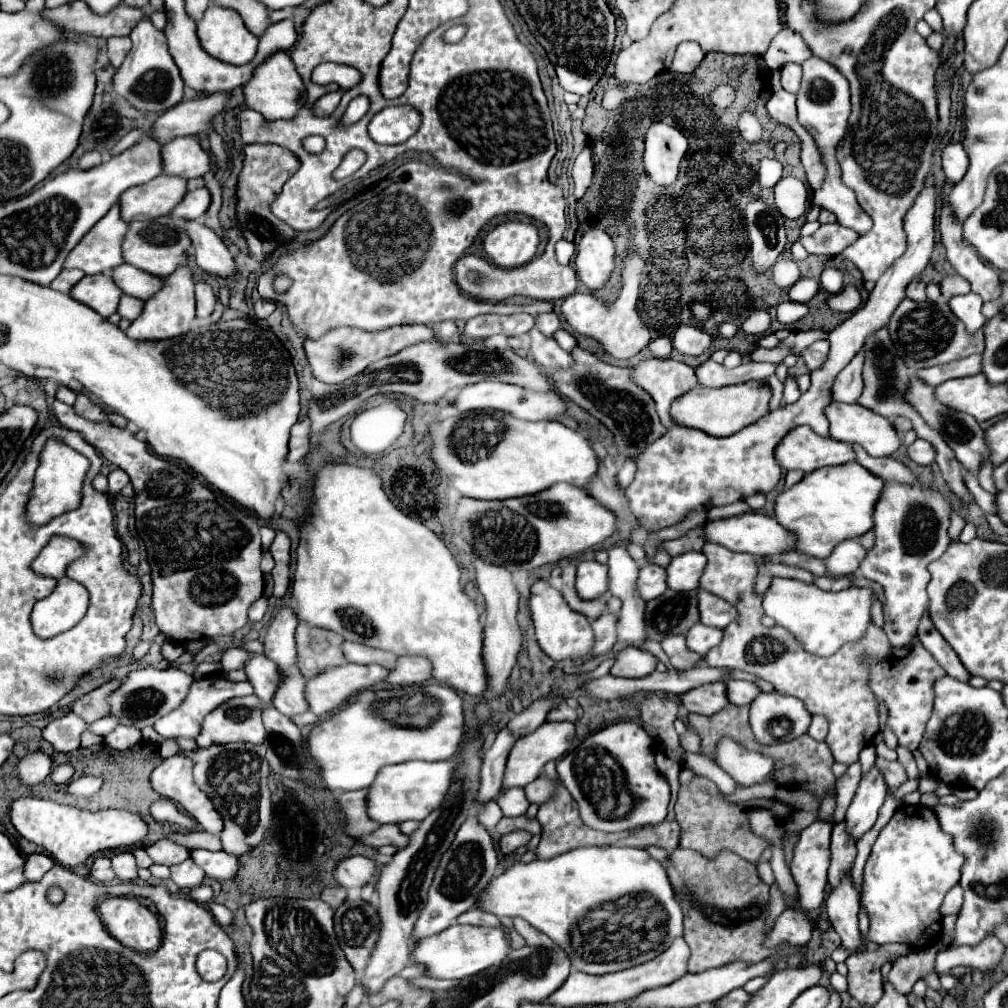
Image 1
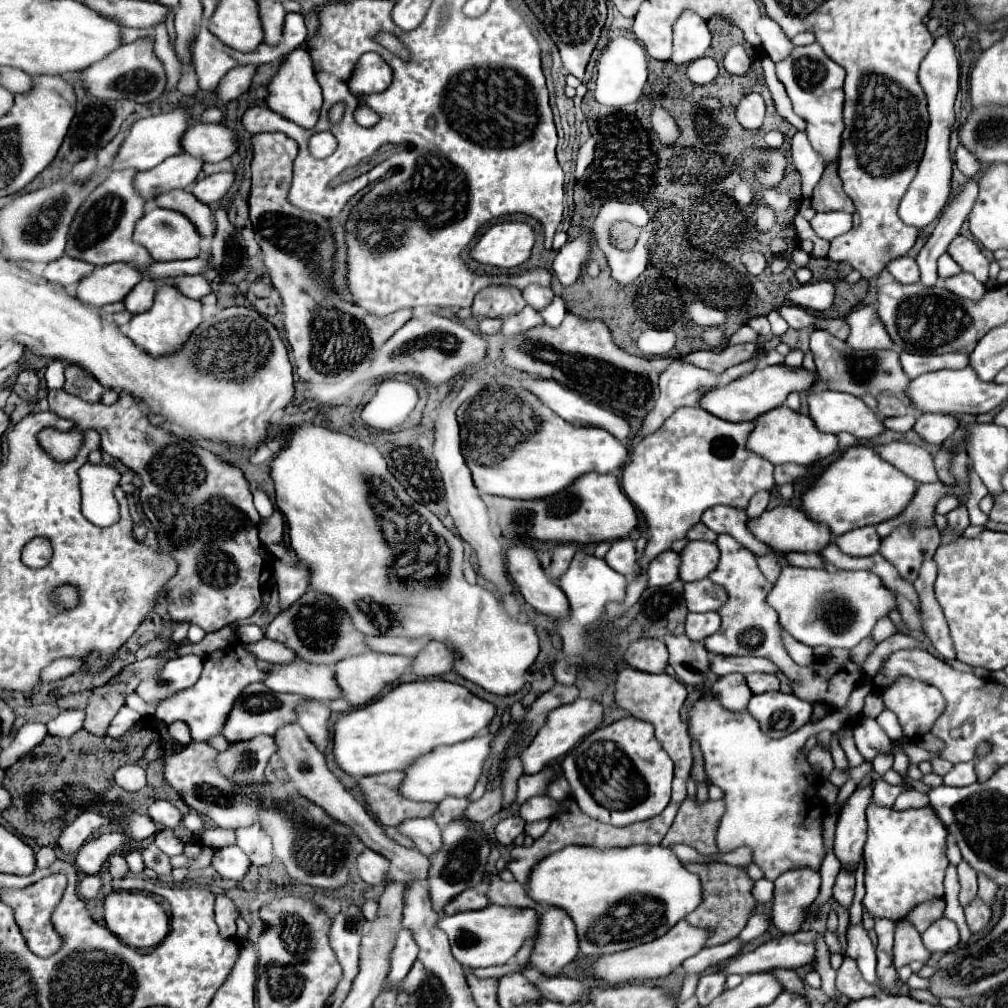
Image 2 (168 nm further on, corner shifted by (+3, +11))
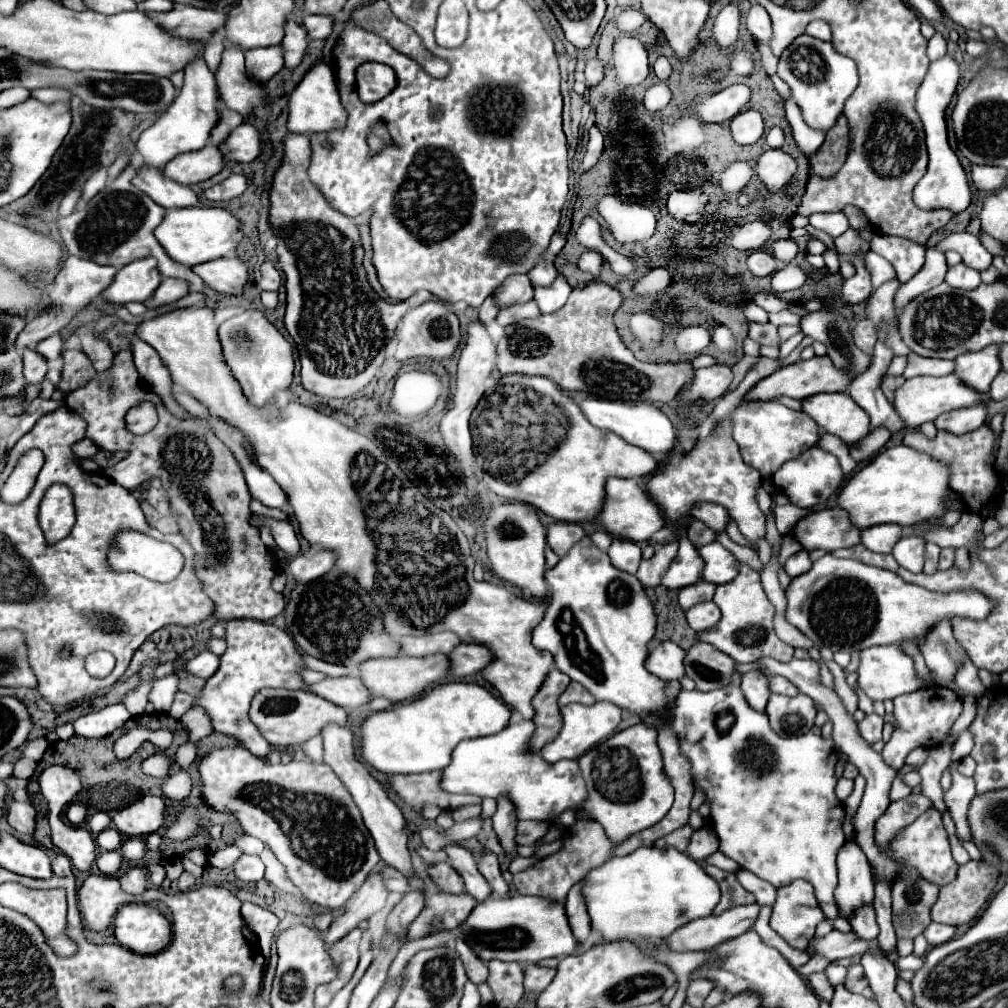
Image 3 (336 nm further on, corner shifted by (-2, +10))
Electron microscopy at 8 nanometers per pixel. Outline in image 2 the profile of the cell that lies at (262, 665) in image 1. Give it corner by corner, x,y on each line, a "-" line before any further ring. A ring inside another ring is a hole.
294,660
290,664
270,664
270,670
266,670
266,680
262,684
272,692
292,692
322,702
330,702
342,696
340,688
334,682
332,666
318,666
304,660

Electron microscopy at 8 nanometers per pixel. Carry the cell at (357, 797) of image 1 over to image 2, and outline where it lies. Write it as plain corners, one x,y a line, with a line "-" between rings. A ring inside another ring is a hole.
384,772
374,776
364,776
358,782
360,792
364,794
364,802
368,810
378,818
378,822
388,826
398,826
398,822
406,818
422,818
430,816
436,804
418,804
402,798
398,794
398,786
404,778
404,772

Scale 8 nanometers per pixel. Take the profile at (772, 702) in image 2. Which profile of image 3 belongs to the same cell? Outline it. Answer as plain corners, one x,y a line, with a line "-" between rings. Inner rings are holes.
771,695
767,703
767,711
771,727
781,737
789,735
803,735
815,723
815,703
807,695
785,697
785,695

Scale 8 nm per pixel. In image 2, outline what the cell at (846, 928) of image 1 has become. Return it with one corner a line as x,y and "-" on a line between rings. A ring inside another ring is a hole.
854,924
846,932
846,956
854,958
858,962
858,968
866,982
876,984
876,954
874,946
868,938
868,932
864,930
862,924

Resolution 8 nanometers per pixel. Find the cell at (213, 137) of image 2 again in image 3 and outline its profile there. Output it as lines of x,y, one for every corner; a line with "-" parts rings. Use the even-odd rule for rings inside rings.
249,123
239,125
227,137
225,145
221,147
221,153
223,153
225,161
231,161
231,159
239,161
239,163
255,161
263,153
263,141
261,141
259,129

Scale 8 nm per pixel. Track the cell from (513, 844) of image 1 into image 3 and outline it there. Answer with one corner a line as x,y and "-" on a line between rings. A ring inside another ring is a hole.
519,821
517,823
517,843
533,845
537,843
549,829
549,823
543,821

